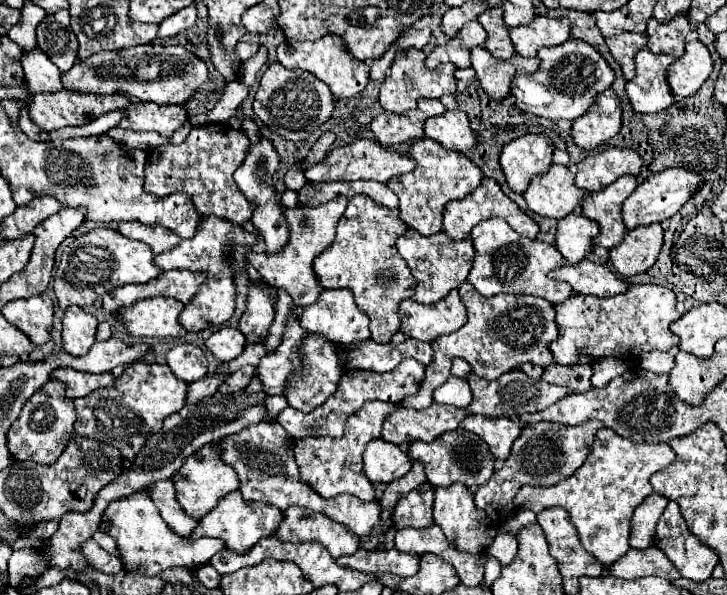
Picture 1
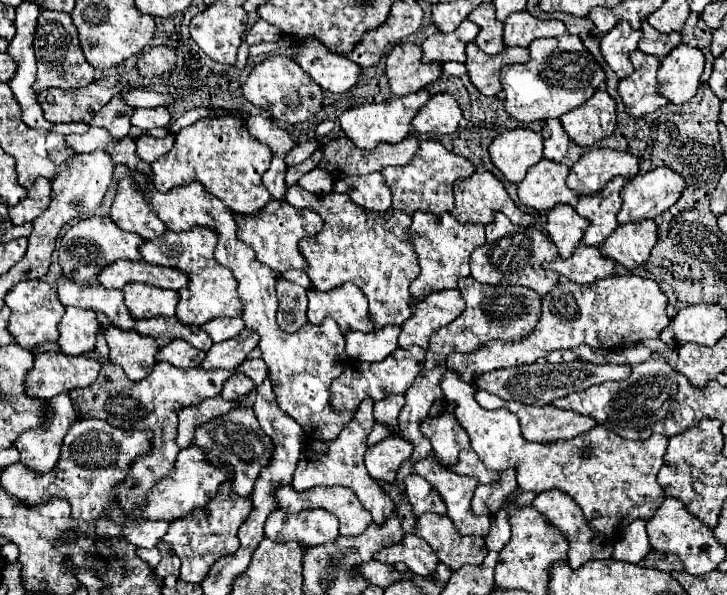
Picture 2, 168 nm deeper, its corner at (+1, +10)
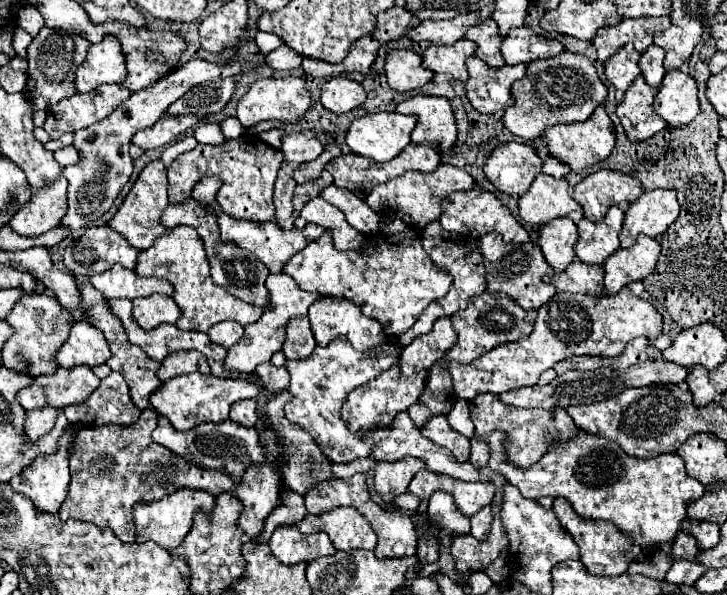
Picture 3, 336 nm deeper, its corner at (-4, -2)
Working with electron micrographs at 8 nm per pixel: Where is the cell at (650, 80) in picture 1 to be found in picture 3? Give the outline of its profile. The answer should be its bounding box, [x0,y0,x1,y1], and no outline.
[616,74,666,142]

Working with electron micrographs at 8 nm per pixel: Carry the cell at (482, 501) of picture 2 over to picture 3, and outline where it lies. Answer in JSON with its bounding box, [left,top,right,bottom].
[470,504,492,540]

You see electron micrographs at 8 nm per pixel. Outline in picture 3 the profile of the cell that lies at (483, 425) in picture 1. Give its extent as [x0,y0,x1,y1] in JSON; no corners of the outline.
[474,430,704,548]

